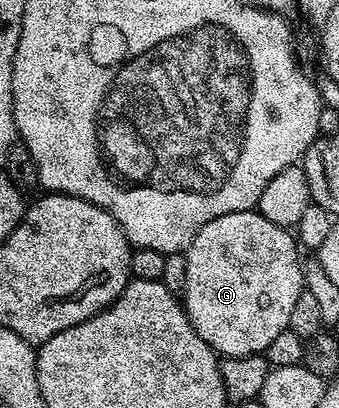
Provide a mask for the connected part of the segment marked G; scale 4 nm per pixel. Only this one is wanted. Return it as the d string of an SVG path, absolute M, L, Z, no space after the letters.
M259 210L226 213L226 217L214 217L214 221L206 221L206 225L202 225L202 229L198 229L194 241L188 246L186 252L186 285L182 292L182 302L190 325L194 325L194 333L198 333L198 337L202 337L202 341L206 341L206 345L210 345L220 357L242 357L243 355L258 355L267 352L270 341L274 341L274 337L278 337L278 333L288 330L290 312L293 311L298 297L305 290L304 268L300 253L302 254L302 251L293 232L287 227L274 225L274 221L266 221L266 217L262 217Z

